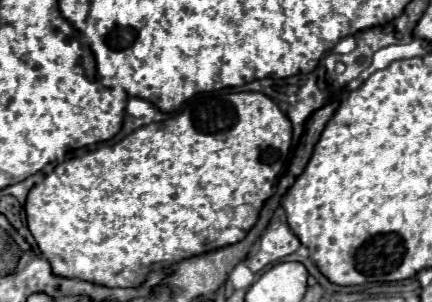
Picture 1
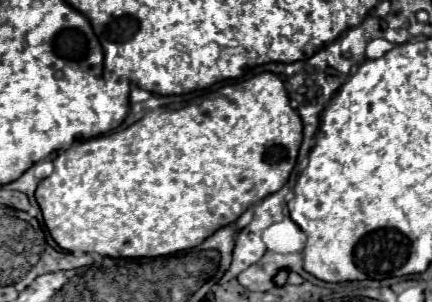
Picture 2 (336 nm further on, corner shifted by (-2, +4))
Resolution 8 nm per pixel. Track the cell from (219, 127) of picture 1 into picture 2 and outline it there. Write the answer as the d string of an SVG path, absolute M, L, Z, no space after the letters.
M262 72L252 76L250 80L238 80L232 84L224 84L216 90L210 92L200 92L200 94L190 94L190 96L176 96L176 98L190 98L184 108L178 110L148 110L138 122L132 126L112 132L106 136L90 138L72 144L68 150L58 152L54 158L54 174L44 178L38 184L36 190L36 200L40 204L40 210L44 206L44 224L48 226L52 238L56 244L68 252L80 250L80 252L98 252L102 256L112 256L112 258L156 258L156 256L170 256L174 252L182 250L192 250L198 244L202 244L210 234L214 234L218 228L230 226L236 222L236 218L252 204L258 204L262 198L274 194L280 190L286 182L288 176L296 164L296 156L300 150L302 142L302 120L298 114L292 110L284 82L278 74L274 72Z

